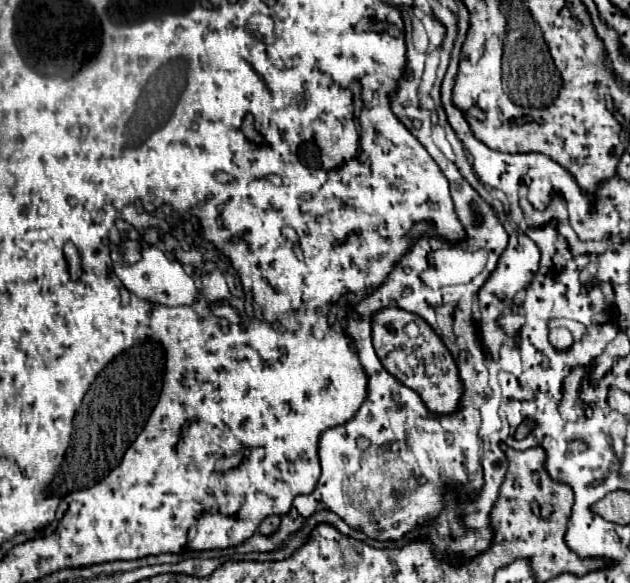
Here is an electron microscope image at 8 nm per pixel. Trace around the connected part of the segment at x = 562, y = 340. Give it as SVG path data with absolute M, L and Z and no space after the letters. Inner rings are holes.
M553 328L551 334L549 334L549 340L551 340L551 344L555 348L567 350L571 346L571 342L573 342L573 336L571 336L571 332L567 328Z

